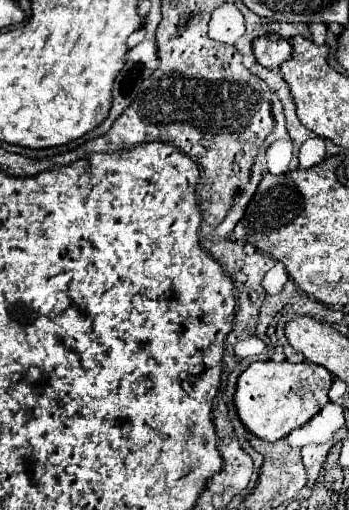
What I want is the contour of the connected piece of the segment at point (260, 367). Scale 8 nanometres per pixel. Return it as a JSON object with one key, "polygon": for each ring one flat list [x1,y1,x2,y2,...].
{"polygon":[[252,362,238,378,234,404,238,410,240,420,244,426,256,434,258,438,264,438,268,442,276,442,284,436,288,436,294,428,300,428,304,422,308,422,328,400,328,390,332,386,332,374,310,362]]}

